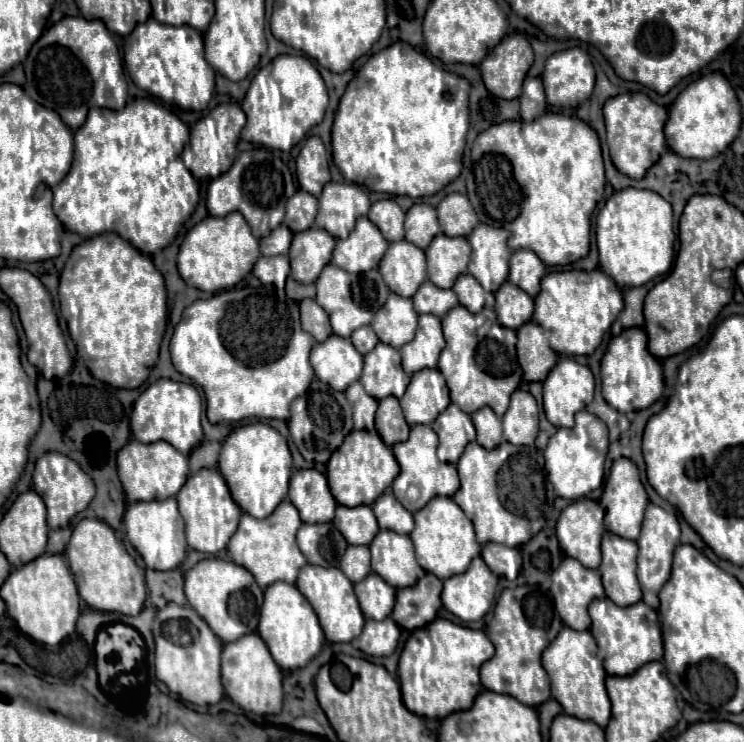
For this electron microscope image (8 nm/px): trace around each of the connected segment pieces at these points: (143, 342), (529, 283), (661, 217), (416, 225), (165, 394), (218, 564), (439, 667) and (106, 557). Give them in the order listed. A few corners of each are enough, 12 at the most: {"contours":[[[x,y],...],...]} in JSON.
{"contours":[[[117,233],[71,251],[59,301],[95,379],[159,357],[165,281]],[[531,249],[513,251],[509,283],[539,293],[543,261]],[[627,187],[597,213],[599,267],[619,287],[670,272],[671,205]],[[435,207],[407,211],[405,239],[425,249],[439,233]],[[157,379],[135,401],[131,433],[189,455],[203,441],[201,395]],[[227,559],[185,573],[189,605],[223,643],[253,633],[263,589]],[[435,619],[399,657],[409,711],[443,719],[481,691],[483,631]],[[81,519],[65,557],[97,611],[139,615],[145,573],[105,521]]]}

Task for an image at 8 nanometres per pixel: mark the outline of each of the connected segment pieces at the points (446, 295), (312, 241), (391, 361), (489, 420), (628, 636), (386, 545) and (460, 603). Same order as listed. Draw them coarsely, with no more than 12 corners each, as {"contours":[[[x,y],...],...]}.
{"contours":[[[421,283],[413,295],[417,313],[443,317],[457,303],[451,289]],[[323,229],[293,235],[291,277],[315,283],[335,237]],[[377,343],[359,381],[375,399],[401,399],[409,375],[399,351]],[[481,407],[471,417],[477,443],[493,449],[503,441],[501,417]],[[591,601],[591,635],[609,675],[663,659],[655,613],[643,601]],[[379,531],[369,545],[371,569],[395,589],[415,585],[407,535]],[[475,557],[445,579],[441,599],[459,619],[479,621],[495,599],[497,575]]]}

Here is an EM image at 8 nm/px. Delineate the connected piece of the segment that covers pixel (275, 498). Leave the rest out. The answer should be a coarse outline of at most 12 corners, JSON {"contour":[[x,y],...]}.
{"contour":[[265,423],[231,431],[218,469],[257,519],[285,499],[293,461]]}

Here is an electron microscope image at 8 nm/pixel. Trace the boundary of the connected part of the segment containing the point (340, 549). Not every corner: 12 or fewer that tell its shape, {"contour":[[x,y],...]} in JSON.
{"contour":[[303,523],[297,545],[309,563],[337,567],[347,541],[331,523]]}

